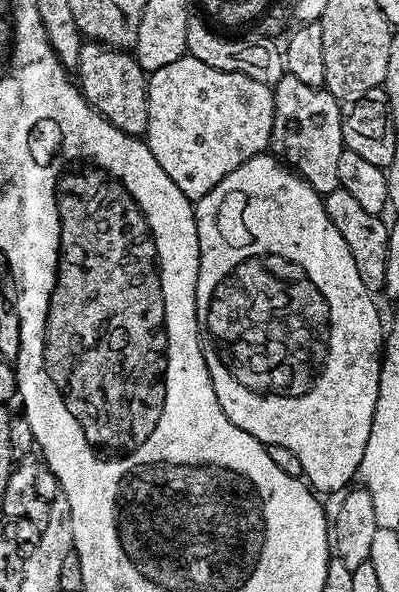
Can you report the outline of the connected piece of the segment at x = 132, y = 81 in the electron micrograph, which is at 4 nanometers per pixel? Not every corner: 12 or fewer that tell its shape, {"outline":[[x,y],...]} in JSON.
{"outline":[[82,42],[81,96],[115,129],[144,136],[149,81],[136,54]]}

